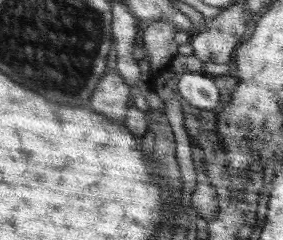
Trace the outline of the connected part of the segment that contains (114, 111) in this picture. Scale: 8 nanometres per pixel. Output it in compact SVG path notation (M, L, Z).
M108 69L107 76L103 76L98 84L95 96L90 96L91 108L95 108L95 112L103 112L107 118L123 124L127 118L128 108L132 105L128 100L129 94L133 94L133 92L123 82L117 69Z

